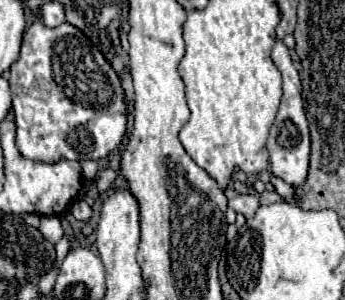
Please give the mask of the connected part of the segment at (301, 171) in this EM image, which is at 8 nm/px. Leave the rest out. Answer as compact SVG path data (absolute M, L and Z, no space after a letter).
M277 41L273 47L273 63L283 75L283 97L281 97L281 107L277 111L277 117L273 121L267 149L269 149L269 163L271 163L271 173L275 177L281 177L285 183L293 187L301 187L307 179L307 169L309 169L309 127L305 119L305 109L303 109L303 97L301 97L301 79L297 69L291 63L289 49Z

